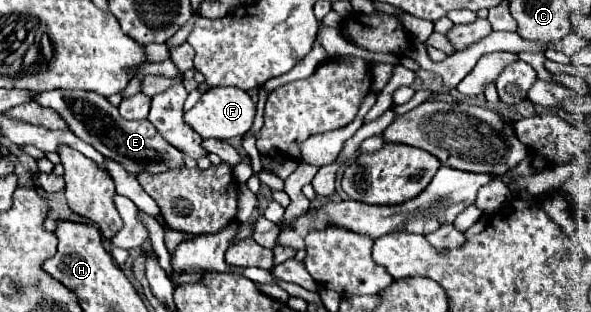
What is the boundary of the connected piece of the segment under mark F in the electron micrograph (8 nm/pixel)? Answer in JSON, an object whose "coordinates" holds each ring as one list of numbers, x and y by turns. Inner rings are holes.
{"coordinates":[[227,86,227,88,211,88,205,92,199,102,185,112,185,124,189,124,199,136,203,138,217,138,217,140,229,140,235,136,243,136,255,118,255,104,249,98,247,92]]}

